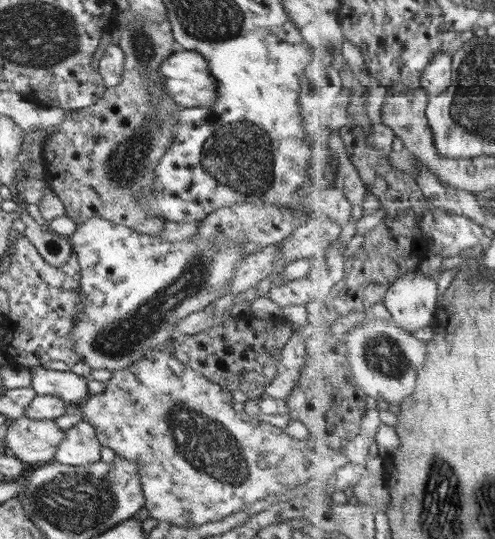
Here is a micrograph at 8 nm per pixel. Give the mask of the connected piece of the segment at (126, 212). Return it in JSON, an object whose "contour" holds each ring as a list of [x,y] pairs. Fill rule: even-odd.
{"contour":[[[134,17],[124,27],[113,27],[120,32],[118,46],[125,55],[120,82],[107,90],[93,105],[65,110],[63,122],[49,131],[43,143],[43,178],[46,186],[50,187],[61,201],[65,215],[77,225],[82,224],[85,219],[100,217],[102,220],[150,235],[156,240],[166,220],[156,214],[144,212],[138,201],[145,194],[151,194],[155,166],[171,143],[173,132],[179,125],[179,120],[173,117],[173,112],[177,112],[181,106],[167,95],[162,75],[158,74],[160,63],[172,55],[172,44],[175,40],[166,17],[160,22]]]}

